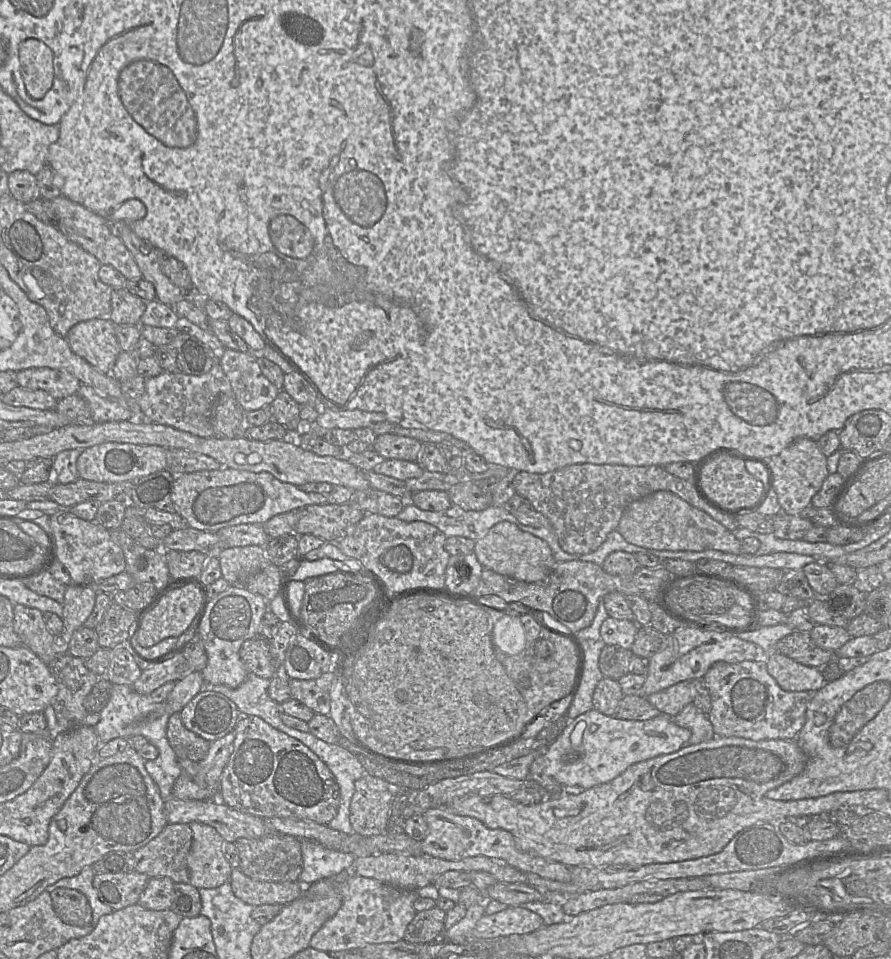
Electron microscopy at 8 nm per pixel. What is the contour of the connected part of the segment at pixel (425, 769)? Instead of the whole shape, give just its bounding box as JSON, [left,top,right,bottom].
[339,729,550,791]

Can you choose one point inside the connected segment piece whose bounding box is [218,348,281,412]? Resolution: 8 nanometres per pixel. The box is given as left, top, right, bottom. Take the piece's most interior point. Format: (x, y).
(252, 390)

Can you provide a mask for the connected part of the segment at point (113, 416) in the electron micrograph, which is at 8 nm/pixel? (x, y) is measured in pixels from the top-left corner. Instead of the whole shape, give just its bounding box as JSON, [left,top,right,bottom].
[78,385,132,423]

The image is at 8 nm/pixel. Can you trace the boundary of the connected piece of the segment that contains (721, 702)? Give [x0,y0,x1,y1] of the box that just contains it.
[702,657,814,741]

